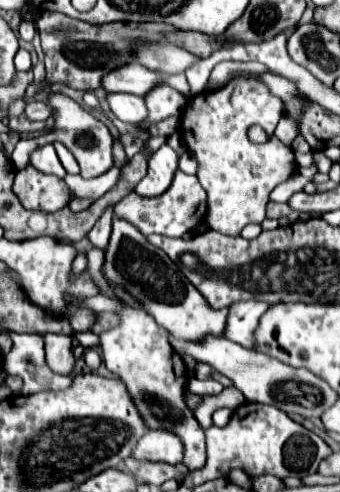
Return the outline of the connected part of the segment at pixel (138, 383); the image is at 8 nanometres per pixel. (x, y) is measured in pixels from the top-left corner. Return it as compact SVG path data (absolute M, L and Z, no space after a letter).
M120 299L120 303L122 303L122 309L118 311L118 317L120 317L120 323L116 325L116 327L110 327L110 329L106 329L106 331L102 331L98 337L100 337L100 349L102 349L102 361L104 361L104 365L106 365L106 369L110 371L110 373L114 373L124 385L126 385L126 389L128 389L128 393L130 393L130 397L132 397L132 401L134 401L134 405L136 405L136 409L138 409L138 413L140 413L140 417L142 417L142 421L144 421L144 425L148 427L148 429L162 429L162 431L170 431L170 433L174 433L174 435L178 435L180 437L180 441L182 441L182 445L184 445L184 465L192 471L192 469L200 469L202 465L204 465L204 457L206 457L206 437L204 437L204 429L200 427L200 423L196 421L196 417L194 417L194 413L190 411L190 407L186 405L186 399L184 399L184 395L186 395L186 387L188 387L188 367L184 365L184 361L180 359L180 355L176 353L176 351L172 351L172 347L168 345L168 331L164 329L164 327L160 327L160 325L156 325L156 321L152 321L152 317L148 317L148 313L144 313L142 309L136 309L136 307L132 307L132 305L128 305L128 303L124 303L122 299Z

